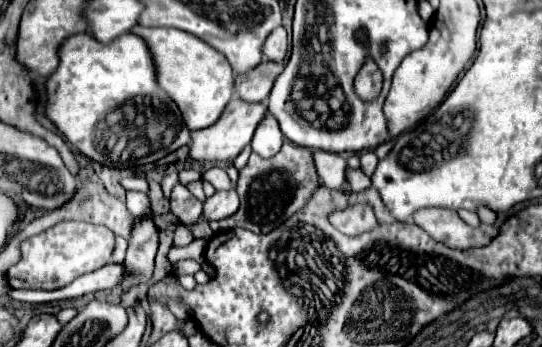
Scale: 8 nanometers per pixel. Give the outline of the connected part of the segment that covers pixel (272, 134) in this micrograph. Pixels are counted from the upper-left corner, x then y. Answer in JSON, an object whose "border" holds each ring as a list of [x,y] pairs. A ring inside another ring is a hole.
{"border":[[[267,114],[267,118],[259,124],[251,140],[253,152],[259,154],[261,158],[271,158],[281,150],[281,144],[283,144],[283,134],[279,130],[279,124],[271,114]]]}

